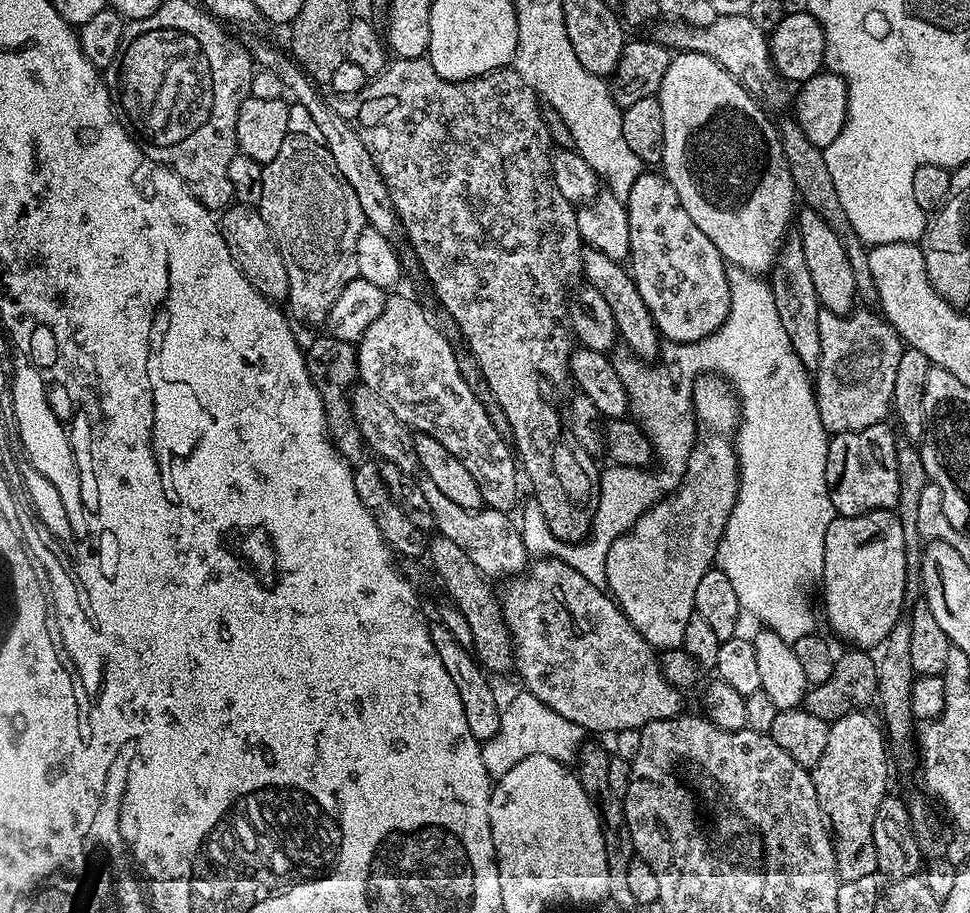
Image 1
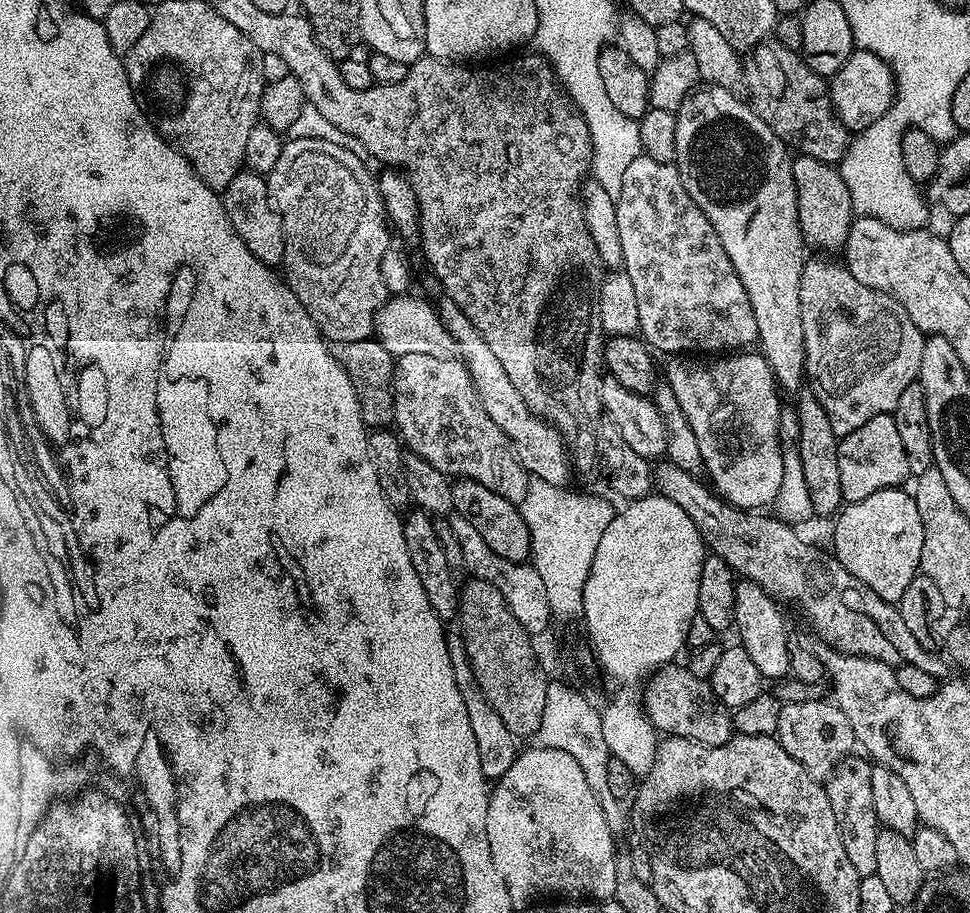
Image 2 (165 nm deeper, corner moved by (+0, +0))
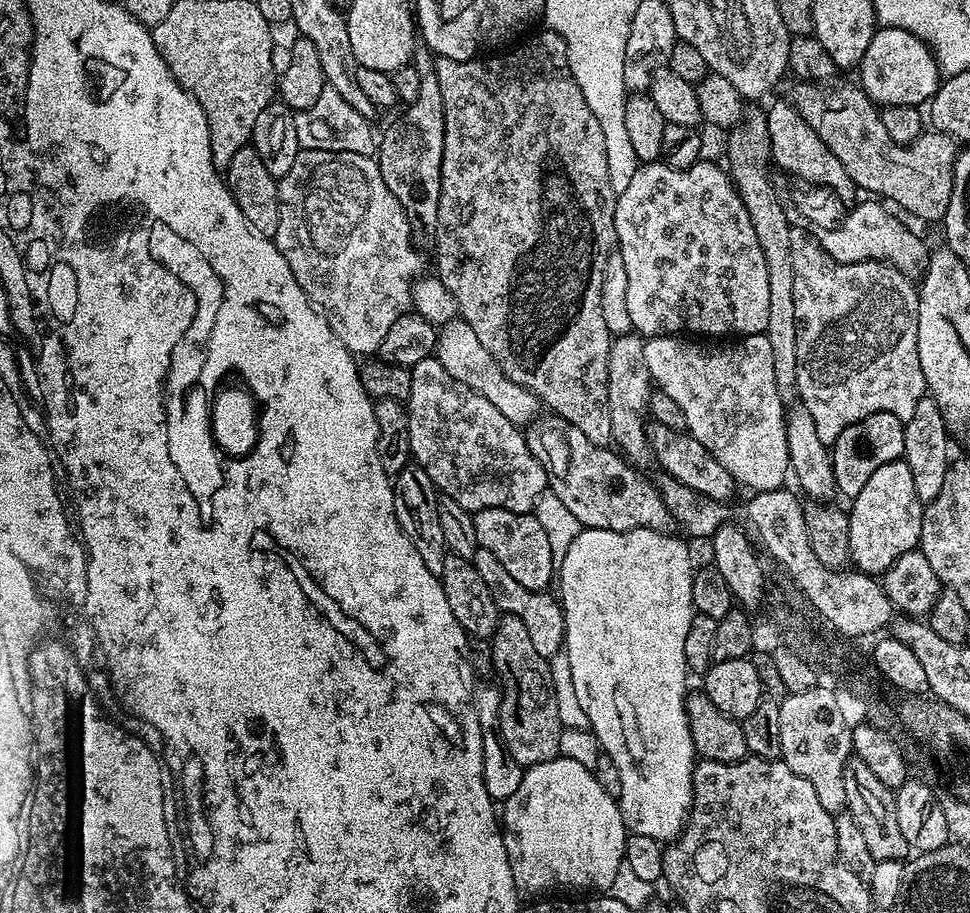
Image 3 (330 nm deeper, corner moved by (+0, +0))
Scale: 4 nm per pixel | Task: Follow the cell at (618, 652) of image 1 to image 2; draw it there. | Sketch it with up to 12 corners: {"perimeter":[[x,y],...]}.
{"perimeter":[[683,663],[647,677],[642,703],[664,736],[722,746],[729,708]]}

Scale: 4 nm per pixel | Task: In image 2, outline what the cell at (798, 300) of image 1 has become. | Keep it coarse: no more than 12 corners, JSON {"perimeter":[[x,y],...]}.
{"perimeter":[[812,389],[794,405],[813,513],[843,505],[838,437]]}

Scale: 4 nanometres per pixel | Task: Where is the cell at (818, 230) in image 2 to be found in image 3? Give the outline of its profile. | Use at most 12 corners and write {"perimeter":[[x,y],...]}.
{"perimeter":[[787,99],[767,109],[772,163],[843,202],[858,189]]}

